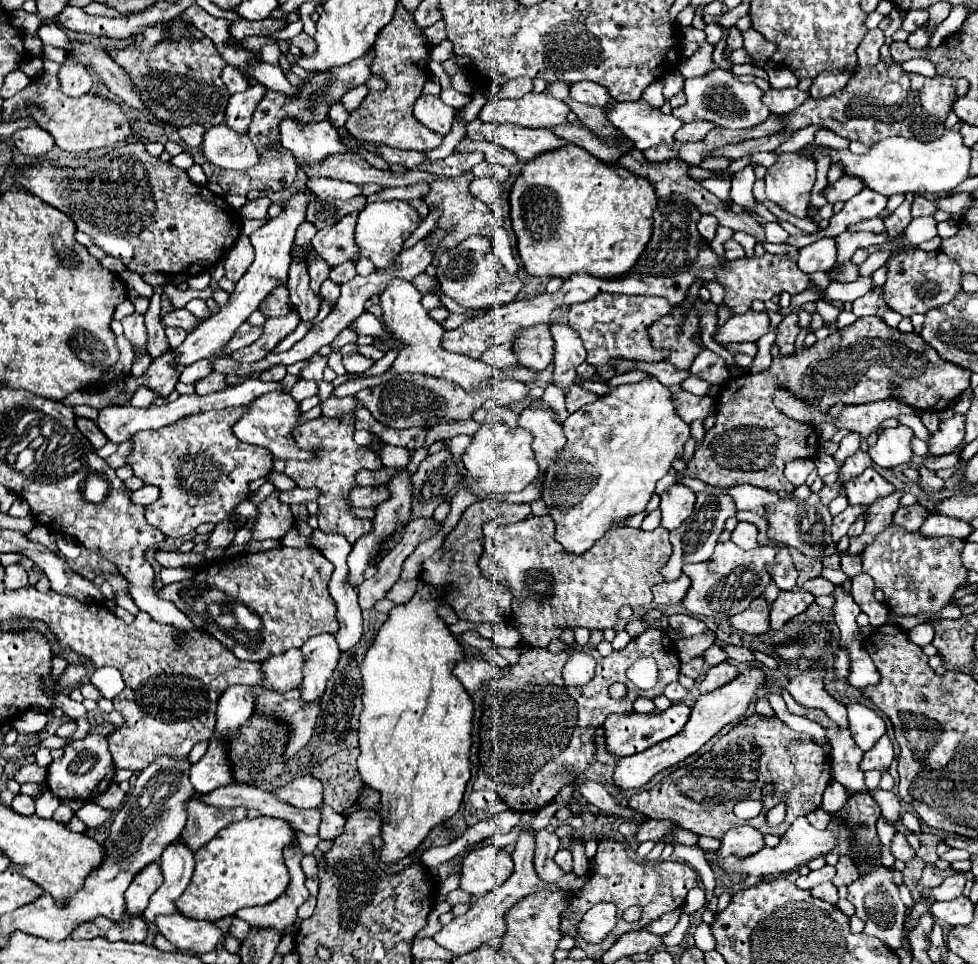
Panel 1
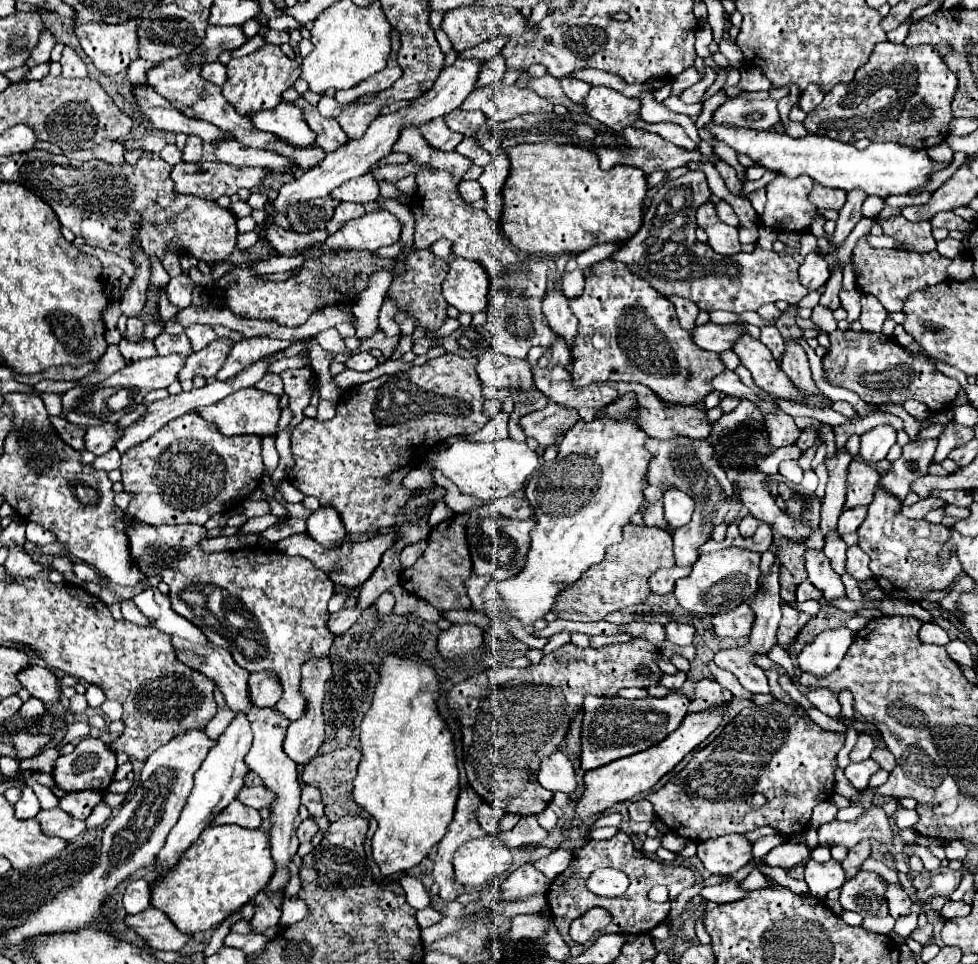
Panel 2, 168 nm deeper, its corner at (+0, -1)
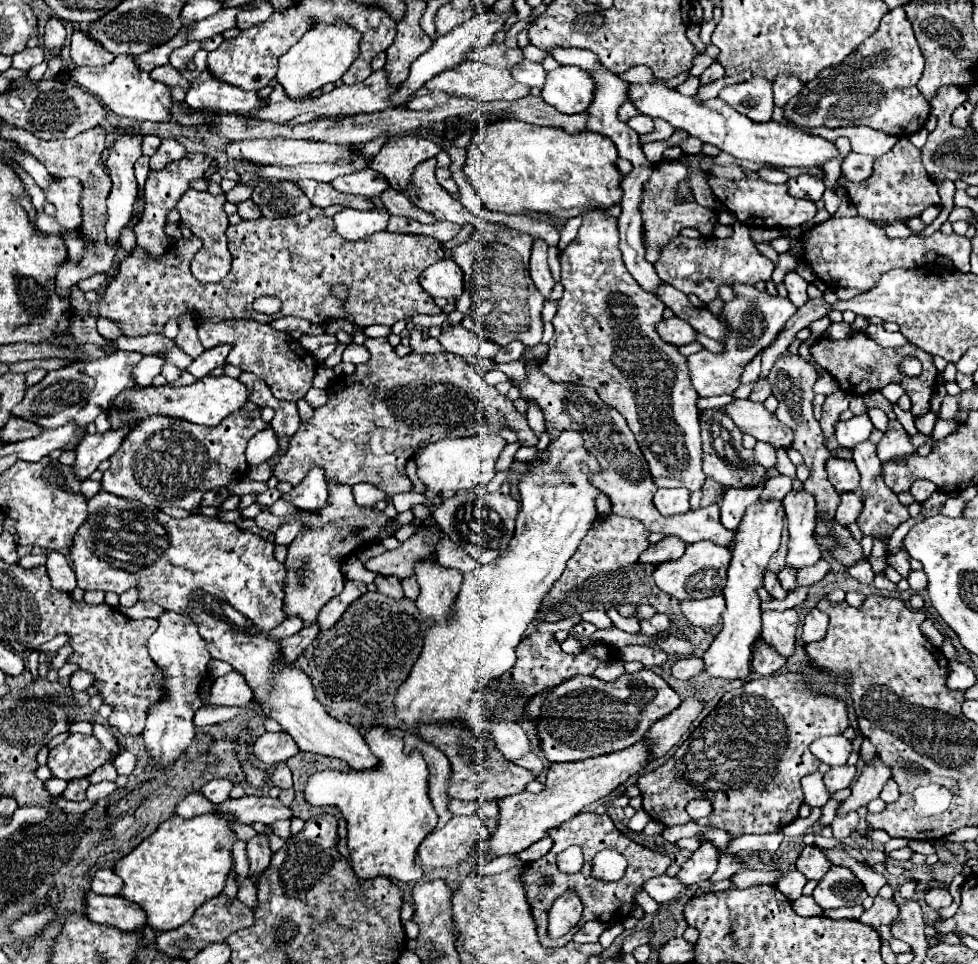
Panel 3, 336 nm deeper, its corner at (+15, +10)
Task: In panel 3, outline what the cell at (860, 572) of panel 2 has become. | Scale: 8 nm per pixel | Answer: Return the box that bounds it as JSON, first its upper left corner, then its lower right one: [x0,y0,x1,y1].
[848,560,874,584]

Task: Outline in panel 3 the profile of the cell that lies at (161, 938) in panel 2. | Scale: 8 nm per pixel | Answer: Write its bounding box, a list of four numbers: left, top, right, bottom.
[84,892,146,932]

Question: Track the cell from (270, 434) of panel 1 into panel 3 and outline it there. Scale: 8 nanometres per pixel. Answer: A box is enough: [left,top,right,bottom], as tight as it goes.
[108,376,248,430]

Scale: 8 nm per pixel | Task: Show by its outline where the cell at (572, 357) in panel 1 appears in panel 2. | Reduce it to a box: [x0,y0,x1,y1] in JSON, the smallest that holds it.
[543,287,577,351]

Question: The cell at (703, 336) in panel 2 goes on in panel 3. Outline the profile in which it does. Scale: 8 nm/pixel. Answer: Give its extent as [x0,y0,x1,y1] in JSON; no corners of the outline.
[656,318,696,346]

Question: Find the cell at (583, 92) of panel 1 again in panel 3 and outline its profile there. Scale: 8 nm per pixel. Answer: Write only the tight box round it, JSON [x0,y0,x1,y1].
[512,60,546,88]

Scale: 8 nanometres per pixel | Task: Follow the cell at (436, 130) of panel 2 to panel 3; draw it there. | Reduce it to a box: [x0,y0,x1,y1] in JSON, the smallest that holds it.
[370,136,440,192]

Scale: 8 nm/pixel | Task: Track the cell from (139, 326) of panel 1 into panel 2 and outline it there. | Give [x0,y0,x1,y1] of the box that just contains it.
[121,249,151,317]

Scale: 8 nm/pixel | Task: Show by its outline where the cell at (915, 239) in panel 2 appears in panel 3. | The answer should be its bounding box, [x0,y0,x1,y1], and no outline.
[840,138,940,222]

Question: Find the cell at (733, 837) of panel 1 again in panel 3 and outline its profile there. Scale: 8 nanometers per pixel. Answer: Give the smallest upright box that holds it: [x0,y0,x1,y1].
[676,842,718,886]

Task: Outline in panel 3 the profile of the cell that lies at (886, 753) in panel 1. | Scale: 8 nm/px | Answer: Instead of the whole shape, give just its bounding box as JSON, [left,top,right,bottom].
[824,766,856,794]

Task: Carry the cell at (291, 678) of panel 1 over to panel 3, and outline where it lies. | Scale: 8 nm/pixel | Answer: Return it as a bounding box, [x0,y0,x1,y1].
[204,670,252,706]

